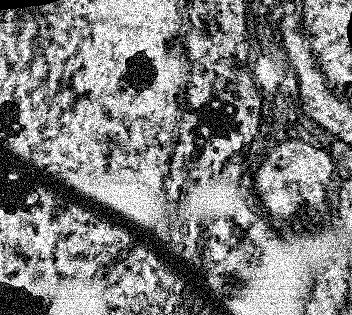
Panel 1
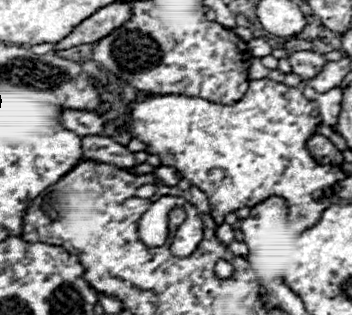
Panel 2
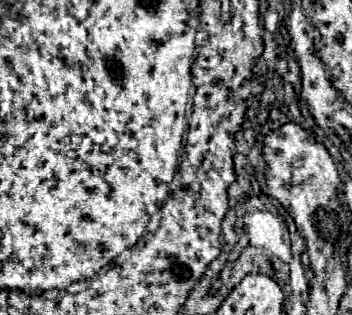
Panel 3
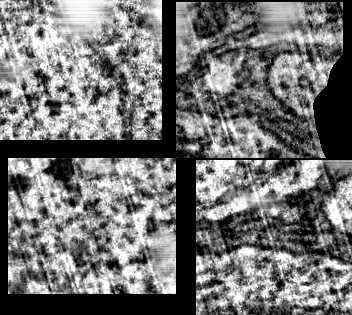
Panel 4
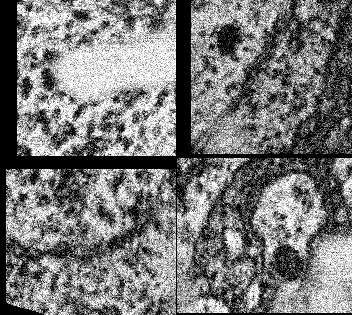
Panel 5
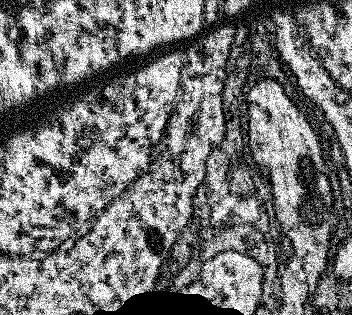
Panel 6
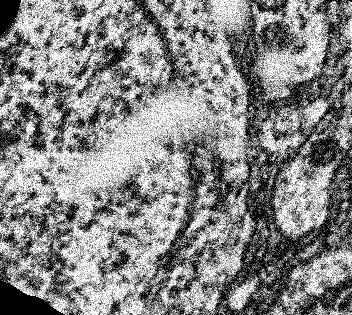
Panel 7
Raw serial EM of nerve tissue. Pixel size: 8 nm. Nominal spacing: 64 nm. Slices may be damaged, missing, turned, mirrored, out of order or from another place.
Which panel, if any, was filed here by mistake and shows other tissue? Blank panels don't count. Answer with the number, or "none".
2

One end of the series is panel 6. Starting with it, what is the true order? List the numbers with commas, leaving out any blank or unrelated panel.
6, 3, 4, 5, 7, 1

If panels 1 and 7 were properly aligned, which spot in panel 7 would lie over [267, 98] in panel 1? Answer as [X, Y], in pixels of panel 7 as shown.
[252, 270]

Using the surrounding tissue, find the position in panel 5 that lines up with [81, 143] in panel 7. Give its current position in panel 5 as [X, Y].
[117, 95]

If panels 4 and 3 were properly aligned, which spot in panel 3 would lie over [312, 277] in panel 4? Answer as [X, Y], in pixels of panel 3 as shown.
[222, 108]

